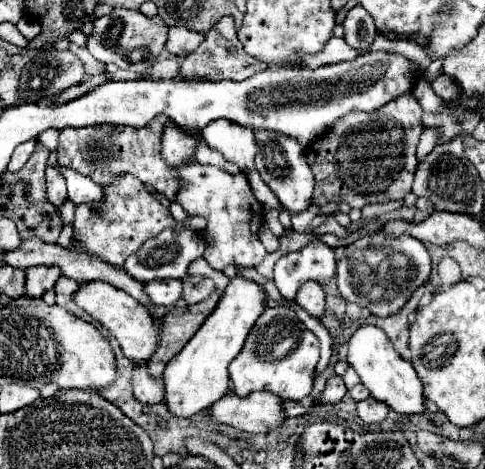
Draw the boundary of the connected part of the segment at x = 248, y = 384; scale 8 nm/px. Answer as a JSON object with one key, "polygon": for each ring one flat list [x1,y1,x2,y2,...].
{"polygon":[[273,307,267,309,251,329,243,351,229,365,229,377,237,395,249,395,251,391,271,391,281,399,301,401,313,389,313,369,317,361,317,335,309,331,291,309]]}

